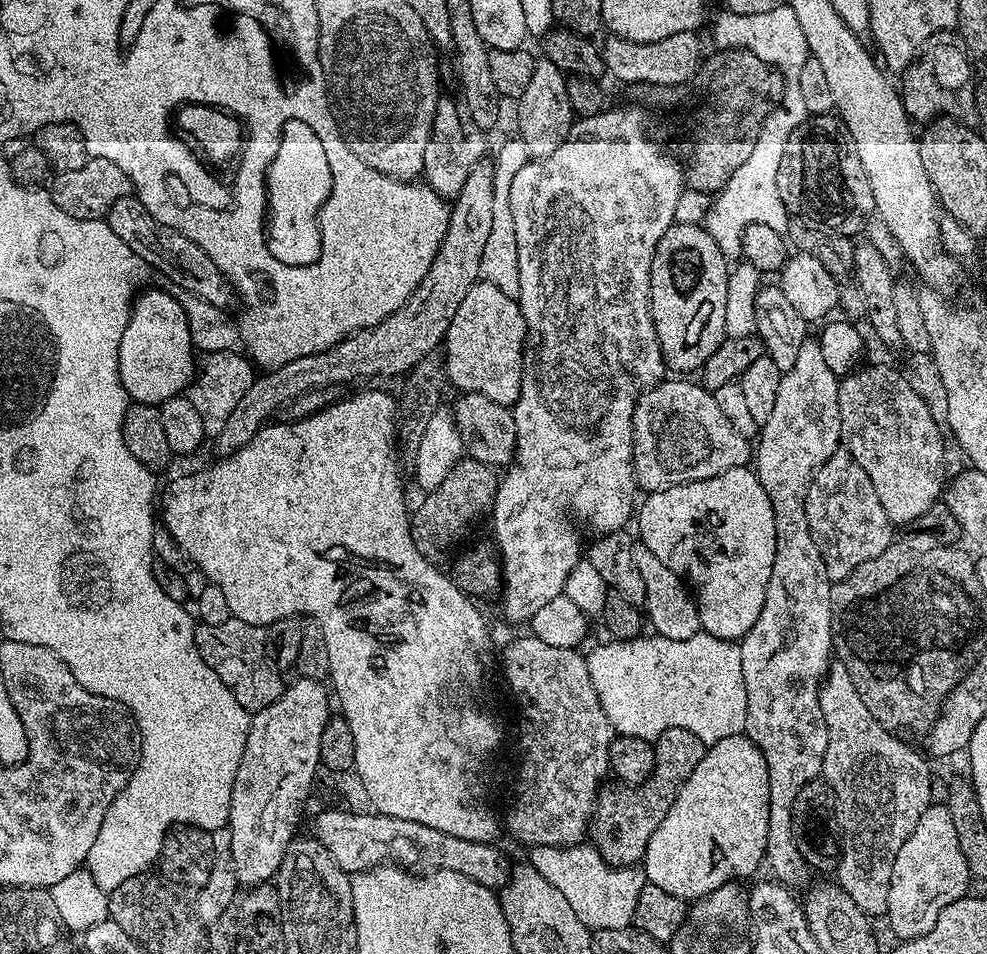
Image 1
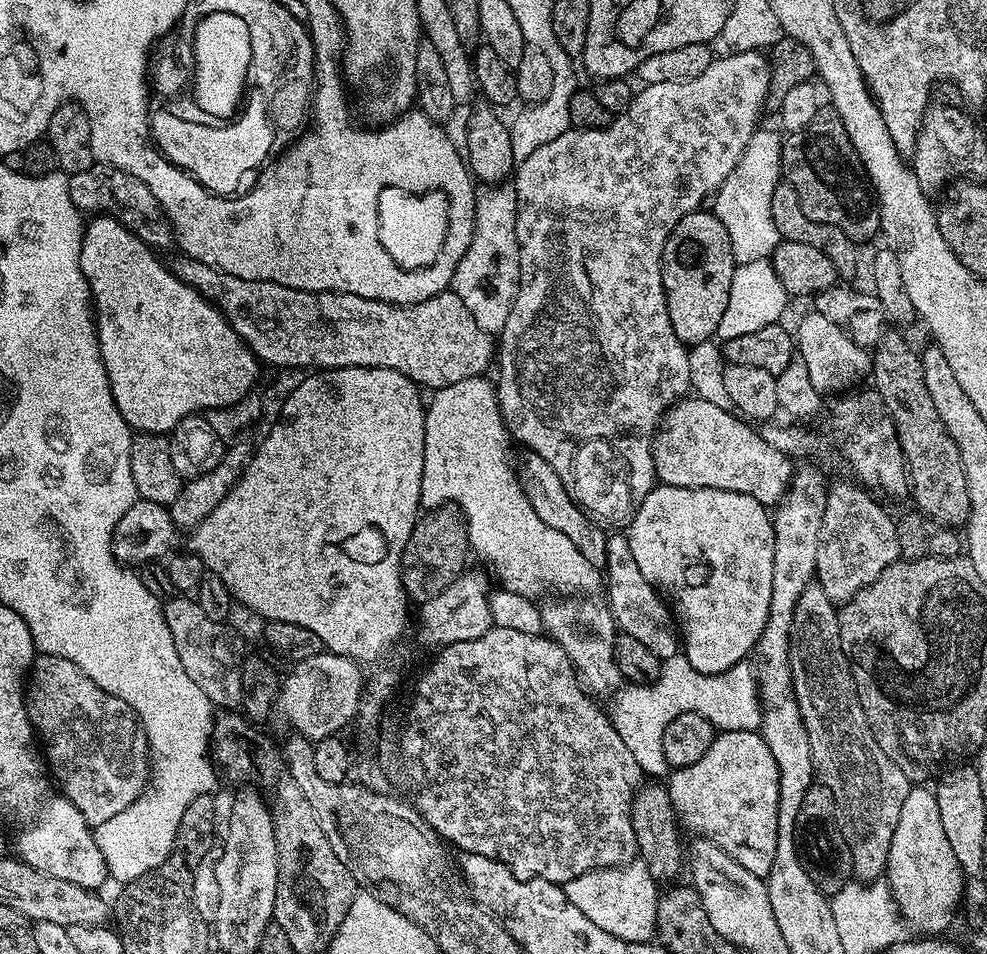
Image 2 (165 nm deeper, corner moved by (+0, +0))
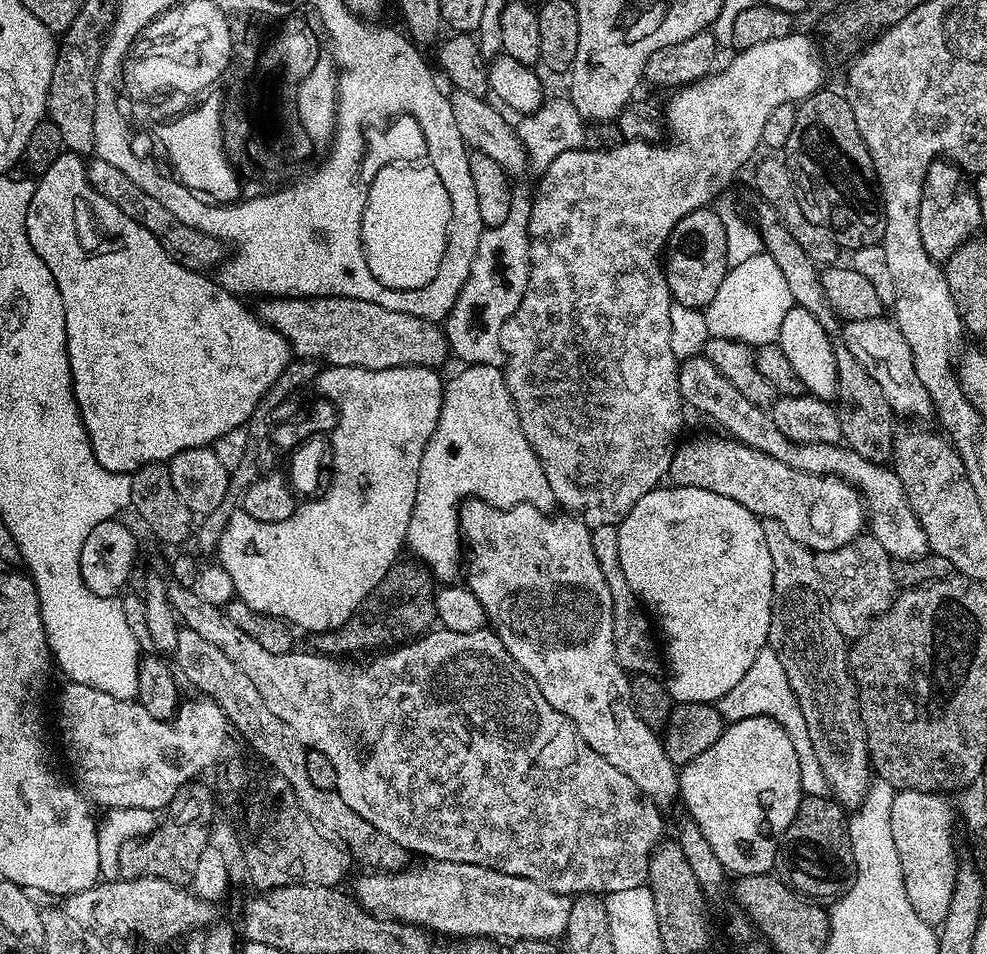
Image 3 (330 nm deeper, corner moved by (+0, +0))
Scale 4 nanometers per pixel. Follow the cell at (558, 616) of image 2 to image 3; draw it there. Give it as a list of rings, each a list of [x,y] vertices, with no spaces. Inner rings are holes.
[[[469,498],[461,503],[459,510],[460,530],[466,541],[466,560],[468,556],[466,586],[480,600],[491,631],[495,632],[502,642],[502,646],[506,646],[510,658],[514,658],[514,662],[518,662],[518,666],[522,666],[522,670],[531,678],[533,684],[538,686],[538,690],[542,690],[546,702],[550,702],[550,706],[554,706],[554,710],[566,714],[566,718],[570,718],[570,722],[574,722],[578,734],[582,734],[582,738],[590,746],[590,750],[598,750],[598,754],[602,754],[602,758],[606,758],[606,762],[610,762],[610,766],[622,770],[622,774],[626,774],[626,778],[630,778],[630,782],[634,782],[634,786],[638,786],[638,790],[644,793],[657,808],[667,810],[667,808],[674,807],[680,800],[680,774],[677,765],[672,764],[666,754],[663,739],[657,735],[653,728],[646,726],[646,722],[642,722],[642,718],[638,718],[632,705],[630,676],[616,657],[610,586],[606,586],[606,578],[602,578],[602,566],[598,566],[598,558],[594,558],[592,529],[581,522],[577,516],[571,514],[556,516],[557,514],[543,512],[529,504],[515,504],[513,508],[495,508],[484,500]]]

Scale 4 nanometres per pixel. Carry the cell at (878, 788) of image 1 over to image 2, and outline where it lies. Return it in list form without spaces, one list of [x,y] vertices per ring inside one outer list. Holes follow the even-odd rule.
[[[815,582],[808,585],[807,590],[802,594],[802,598],[798,598],[798,606],[794,606],[792,633],[790,634],[790,658],[792,659],[792,681],[794,682],[794,690],[796,691],[796,701],[798,702],[800,713],[804,719],[806,734],[810,738],[812,765],[816,767],[816,776],[818,777],[819,783],[826,785],[836,799],[836,807],[838,809],[838,832],[846,842],[846,846],[850,846],[852,875],[860,882],[879,880],[885,875],[888,866],[890,842],[894,838],[894,830],[898,826],[898,818],[902,818],[902,802],[906,802],[906,794],[908,793],[910,782],[906,778],[906,774],[902,774],[902,770],[898,770],[898,766],[894,766],[894,762],[890,762],[890,758],[886,758],[886,754],[882,754],[882,746],[878,746],[878,742],[874,738],[872,727],[869,726],[866,714],[860,705],[860,699],[856,696],[856,685],[852,682],[852,668],[848,665],[848,659],[842,650],[842,638],[838,630],[837,605],[832,604],[830,598],[826,598],[826,594],[821,590],[819,584]]]

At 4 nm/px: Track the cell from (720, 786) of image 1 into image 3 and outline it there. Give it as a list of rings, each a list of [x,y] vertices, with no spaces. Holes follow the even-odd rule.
[[[765,716],[731,721],[718,742],[683,765],[679,774],[680,800],[688,807],[687,815],[700,827],[702,834],[706,834],[706,842],[710,842],[710,850],[718,854],[718,862],[722,862],[725,873],[736,872],[737,877],[771,873],[778,859],[780,839],[790,822],[794,822],[794,814],[798,814],[804,796],[802,770],[798,768],[798,754],[790,742],[790,734],[786,734],[774,718]]]

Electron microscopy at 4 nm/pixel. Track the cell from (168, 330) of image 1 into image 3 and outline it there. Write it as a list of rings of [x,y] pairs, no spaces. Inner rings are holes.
[[[67,150],[61,152],[54,166],[38,176],[36,189],[26,210],[26,234],[38,258],[46,262],[58,286],[58,294],[62,294],[62,310],[66,314],[66,350],[72,371],[74,398],[88,441],[94,450],[94,458],[106,470],[131,474],[147,464],[162,464],[173,460],[182,450],[215,445],[222,434],[230,434],[230,430],[247,425],[248,419],[254,414],[254,406],[258,406],[266,390],[270,390],[270,386],[278,382],[278,374],[288,371],[294,353],[286,338],[264,323],[253,309],[251,312],[240,301],[243,299],[239,295],[227,292],[213,277],[211,280],[211,275],[195,272],[174,262],[174,258],[166,254],[158,238],[154,238],[154,234],[146,230],[146,226],[138,226],[134,218],[126,218],[126,214],[122,214],[122,210],[114,206],[114,202],[102,198],[102,194],[98,194],[98,190],[90,186],[85,161],[76,153]]]

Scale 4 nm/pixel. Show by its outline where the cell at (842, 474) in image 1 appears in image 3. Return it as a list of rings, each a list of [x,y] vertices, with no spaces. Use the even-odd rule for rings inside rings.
[[[861,534],[838,550],[816,553],[826,607],[830,618],[834,618],[834,626],[838,626],[845,641],[851,642],[866,634],[868,625],[883,615],[896,599],[898,585],[892,573],[893,563],[892,557],[886,554],[886,550],[882,550],[882,542],[870,534]]]

